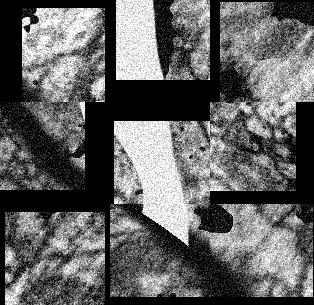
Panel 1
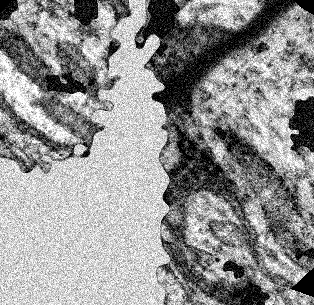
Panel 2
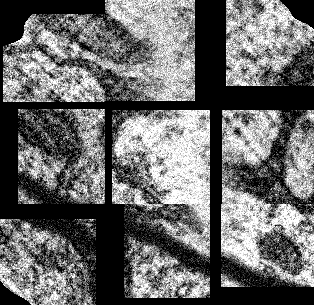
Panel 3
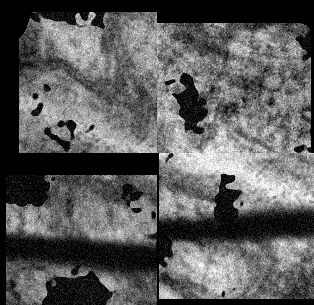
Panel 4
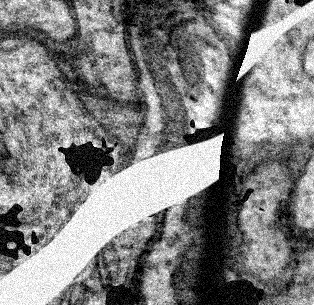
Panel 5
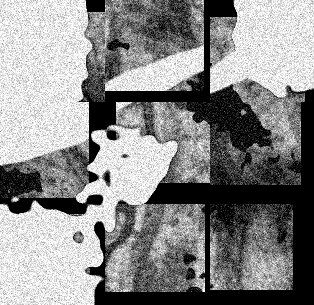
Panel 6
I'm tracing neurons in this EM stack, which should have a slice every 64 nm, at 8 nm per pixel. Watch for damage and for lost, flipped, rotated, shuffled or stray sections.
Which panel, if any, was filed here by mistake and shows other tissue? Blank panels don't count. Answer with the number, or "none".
1

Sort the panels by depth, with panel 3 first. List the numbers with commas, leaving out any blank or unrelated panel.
3, 2, 6, 4, 5

